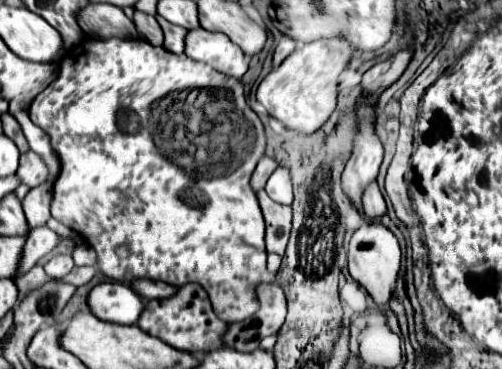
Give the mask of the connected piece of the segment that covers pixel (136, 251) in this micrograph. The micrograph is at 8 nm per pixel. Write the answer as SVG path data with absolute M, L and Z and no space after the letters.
M90 38L64 56L58 78L34 98L28 114L30 120L48 134L50 144L60 158L60 174L54 182L52 196L52 216L78 232L96 250L102 274L122 284L128 284L130 278L138 276L172 286L198 282L208 292L216 316L230 324L246 320L260 306L256 288L266 270L264 218L256 192L250 186L250 176L264 156L266 136L258 118L258 134L254 130L254 136L244 136L250 144L248 140L246 144L242 142L242 158L230 158L224 190L222 186L214 188L214 184L210 190L190 190L194 188L192 178L180 166L166 160L152 140L150 106L176 90L192 88L226 88L234 92L236 106L248 120L248 104L240 80L228 78L208 64L190 60L184 54L176 56L164 48L156 48L142 38Z

